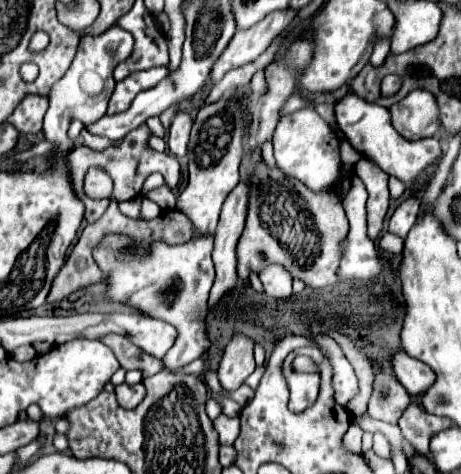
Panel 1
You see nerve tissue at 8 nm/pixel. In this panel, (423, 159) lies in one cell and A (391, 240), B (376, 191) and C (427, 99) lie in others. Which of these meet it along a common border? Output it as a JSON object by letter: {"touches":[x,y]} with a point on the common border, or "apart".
{"A":"apart","B":{"touches":[377,164]},"C":{"touches":[402,135]}}

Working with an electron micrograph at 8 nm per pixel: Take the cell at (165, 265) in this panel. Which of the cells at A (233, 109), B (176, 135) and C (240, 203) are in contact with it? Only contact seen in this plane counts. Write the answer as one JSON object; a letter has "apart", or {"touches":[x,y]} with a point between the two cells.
{"A":{"touches":[204,233]},"B":"apart","C":{"touches":[214,269]}}

